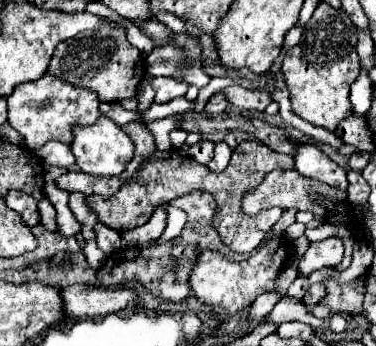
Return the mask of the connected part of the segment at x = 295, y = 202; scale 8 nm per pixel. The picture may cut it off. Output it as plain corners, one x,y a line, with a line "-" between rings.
273,170
269,174
265,174
263,182
253,188
253,190
247,190
241,198
241,206
243,206
243,212
247,214
257,214
265,208
271,208
271,206
279,206
283,210
289,210
289,208
295,208
295,210
309,210
315,220
319,220
321,224
327,222
329,218
329,212
327,212
327,206
317,206
313,202
313,196
319,196
323,200
337,200
337,202
345,202
347,200
347,192
345,190
339,190
339,188
333,188
325,182
319,182
319,180
311,180
311,178
305,178
301,176
297,170

